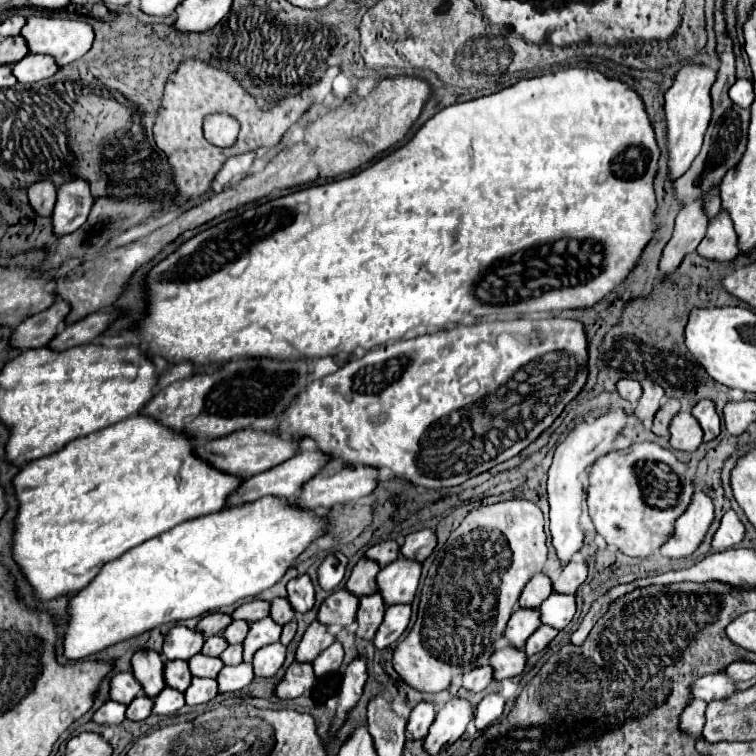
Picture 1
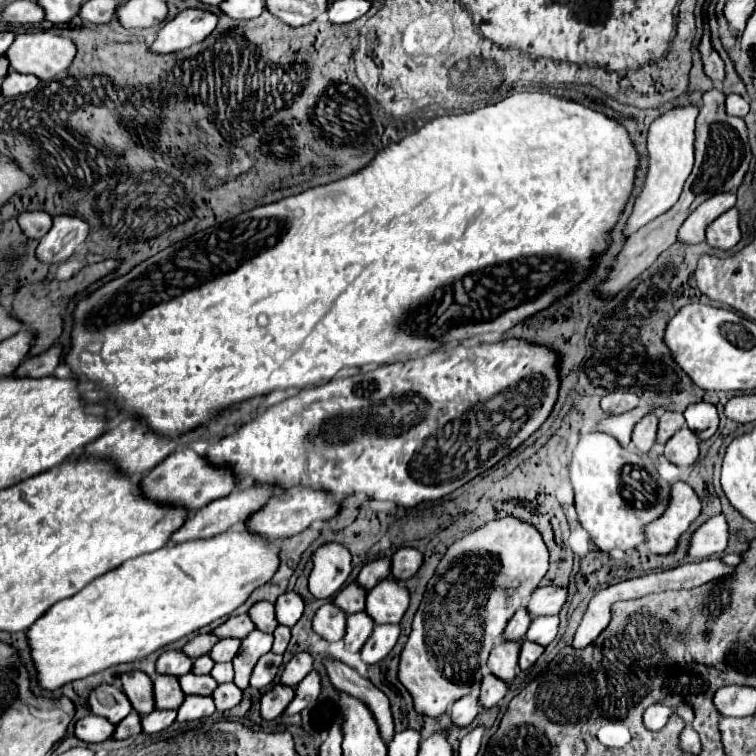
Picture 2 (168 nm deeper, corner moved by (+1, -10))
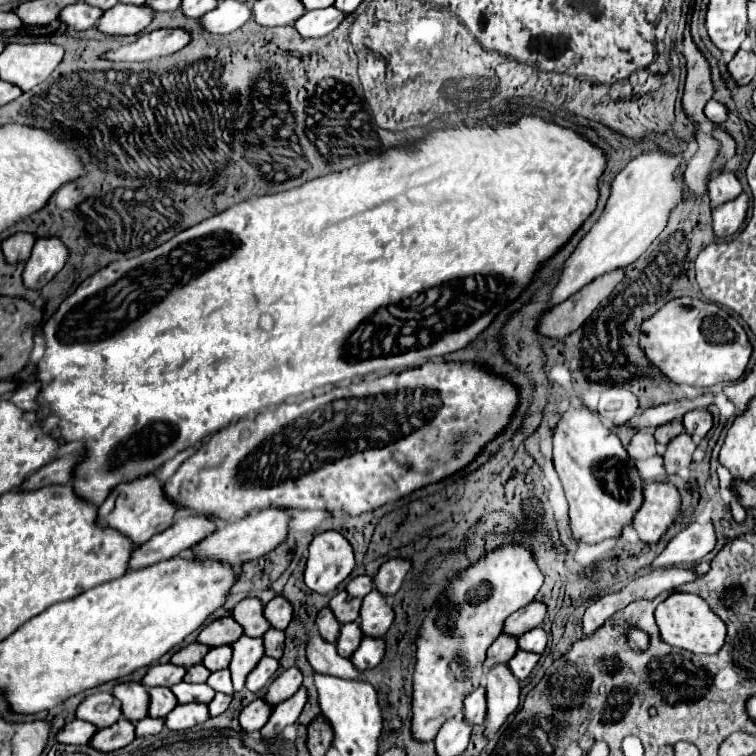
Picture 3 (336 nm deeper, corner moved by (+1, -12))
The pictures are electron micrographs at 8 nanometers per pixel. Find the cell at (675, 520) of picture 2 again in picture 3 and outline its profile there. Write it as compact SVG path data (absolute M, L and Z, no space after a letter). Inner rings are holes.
M653 482L645 486L645 502L633 518L641 542L657 544L675 524L681 512L681 494L669 482Z

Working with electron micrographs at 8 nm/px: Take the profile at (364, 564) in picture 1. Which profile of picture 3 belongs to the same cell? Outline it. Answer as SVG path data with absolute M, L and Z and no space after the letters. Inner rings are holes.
M345 590L337 592L337 594L331 598L331 602L329 602L331 612L335 614L335 618L337 618L341 624L355 622L355 620L359 618L359 606L361 606L361 600L349 596Z

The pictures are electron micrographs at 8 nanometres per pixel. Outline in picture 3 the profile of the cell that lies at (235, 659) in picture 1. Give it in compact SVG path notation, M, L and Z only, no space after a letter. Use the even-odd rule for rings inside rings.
M217 670L209 676L207 684L215 690L215 692L225 692L225 694L233 694L233 684L231 684L231 674L229 670Z

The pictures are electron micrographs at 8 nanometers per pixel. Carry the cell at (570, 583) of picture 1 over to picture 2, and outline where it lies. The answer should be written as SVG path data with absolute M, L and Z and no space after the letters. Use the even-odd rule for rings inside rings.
M559 586L537 588L527 602L527 612L531 614L531 618L559 614L561 606L565 604L565 596L567 596L567 588L559 588Z

